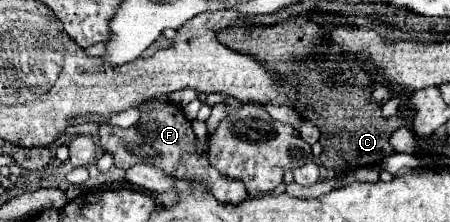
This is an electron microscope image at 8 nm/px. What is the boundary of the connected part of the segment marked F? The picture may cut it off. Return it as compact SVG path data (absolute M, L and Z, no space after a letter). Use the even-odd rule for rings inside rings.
M158 104L152 114L142 116L134 126L100 126L100 146L104 152L114 156L116 168L130 168L134 164L150 164L160 168L172 178L188 180L192 184L208 186L208 194L216 196L220 202L238 204L248 196L245 186L236 180L222 178L222 174L208 164L208 152L198 152L196 134L192 132L190 122L184 118L184 112L176 104Z

